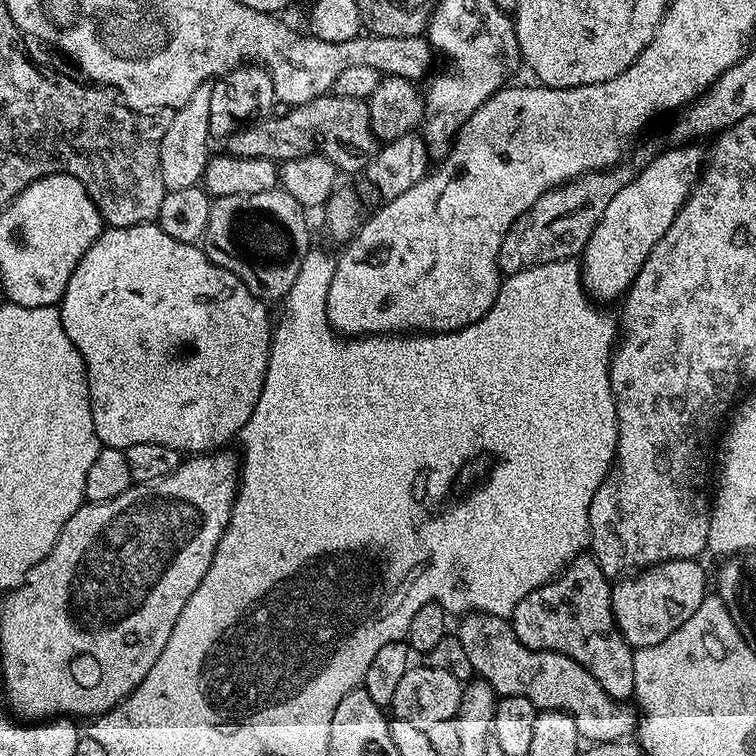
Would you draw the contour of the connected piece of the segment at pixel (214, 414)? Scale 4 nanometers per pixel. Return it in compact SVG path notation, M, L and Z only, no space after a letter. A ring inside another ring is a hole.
M159 223L139 224L129 228L108 228L92 243L90 250L82 254L70 282L66 282L64 297L58 309L66 338L74 342L78 354L82 354L88 375L88 397L94 418L94 430L105 448L138 446L141 442L158 442L158 446L170 446L181 454L203 454L223 449L227 440L235 441L246 426L258 394L262 394L262 382L266 378L268 350L272 343L273 325L268 324L268 312L263 303L230 270L218 266L204 253L203 247L178 242L161 230Z

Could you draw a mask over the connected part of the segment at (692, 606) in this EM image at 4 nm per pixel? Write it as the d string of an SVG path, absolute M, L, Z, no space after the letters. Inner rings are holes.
M699 559L662 562L639 569L613 587L612 613L622 638L633 650L655 646L670 638L670 634L674 634L674 630L678 630L678 626L682 626L698 606L702 606L710 592L710 580L704 577L700 563Z

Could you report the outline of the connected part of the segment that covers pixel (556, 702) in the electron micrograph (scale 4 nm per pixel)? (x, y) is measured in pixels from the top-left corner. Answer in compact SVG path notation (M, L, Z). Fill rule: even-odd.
M469 612L458 629L462 647L470 658L473 673L496 691L497 697L530 698L538 710L549 708L570 714L578 722L581 741L605 744L611 740L628 740L637 731L638 712L631 703L616 700L598 684L574 658L550 650L527 648L514 634L511 623L503 616Z

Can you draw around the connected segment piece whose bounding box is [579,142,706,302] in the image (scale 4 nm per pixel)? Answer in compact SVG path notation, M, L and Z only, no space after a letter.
M684 142L679 146L672 146L676 148L668 148L665 152L657 151L651 162L647 166L637 171L636 176L629 184L622 186L622 190L618 190L618 194L614 194L614 198L610 198L610 206L606 206L606 210L602 214L602 218L594 226L594 234L590 234L590 238L586 242L582 253L582 259L579 261L580 279L584 281L584 291L592 297L596 302L608 302L604 300L619 301L621 297L627 293L628 289L632 287L632 279L638 274L638 270L642 270L642 266L646 262L646 258L650 258L650 250L654 250L654 246L658 246L658 238L662 238L666 234L666 230L670 230L670 226L674 222L674 218L678 214L678 210L682 210L682 206L688 200L688 195L692 192L692 186L700 178L702 167L706 162L705 149L700 149L701 145L696 142Z

